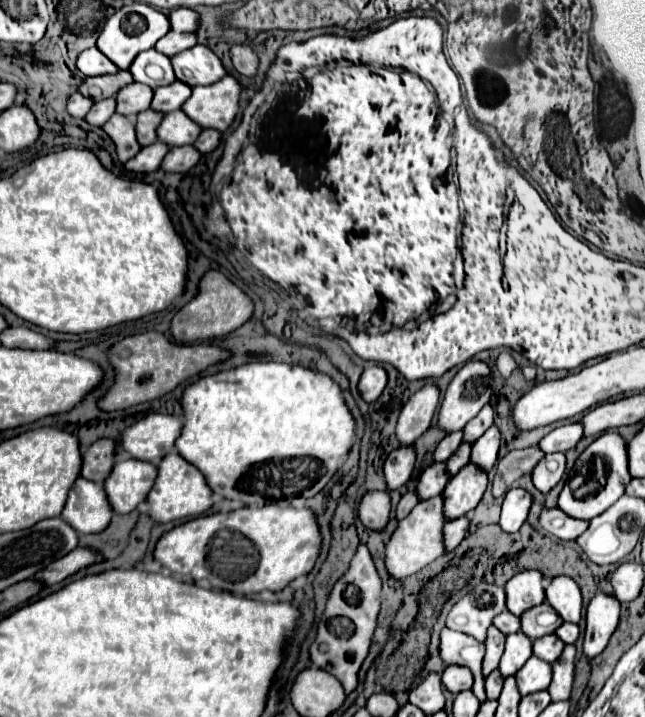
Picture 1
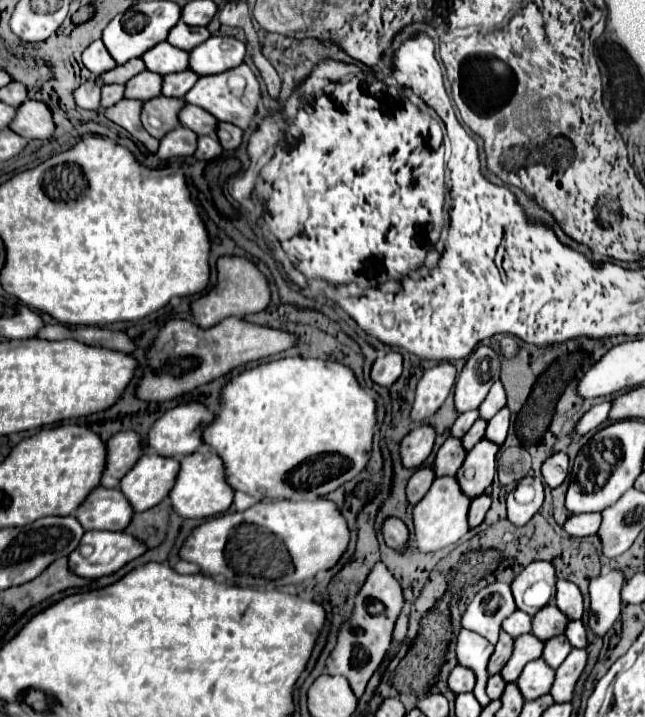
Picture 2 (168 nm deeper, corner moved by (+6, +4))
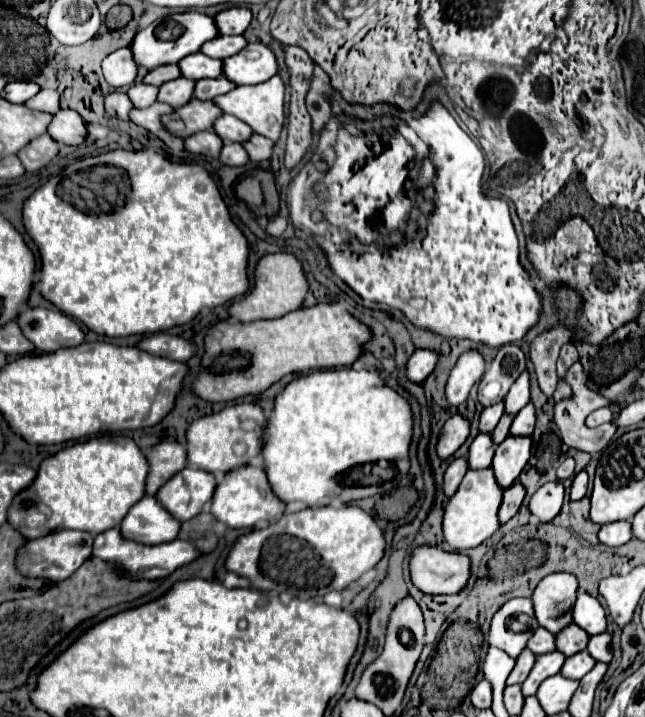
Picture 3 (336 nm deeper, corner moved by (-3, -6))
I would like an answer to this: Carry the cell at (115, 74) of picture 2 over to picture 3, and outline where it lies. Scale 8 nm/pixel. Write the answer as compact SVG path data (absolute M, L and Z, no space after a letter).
M167 64L167 66L159 66L155 70L151 70L147 76L145 76L145 84L155 84L155 86L161 86L169 80L175 80L181 76L181 70L177 64Z

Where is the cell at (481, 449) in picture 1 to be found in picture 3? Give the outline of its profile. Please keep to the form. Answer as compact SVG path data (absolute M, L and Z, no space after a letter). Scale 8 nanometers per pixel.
M529 402L525 408L521 408L521 412L515 416L511 432L513 436L531 436L535 430L535 406L533 402Z

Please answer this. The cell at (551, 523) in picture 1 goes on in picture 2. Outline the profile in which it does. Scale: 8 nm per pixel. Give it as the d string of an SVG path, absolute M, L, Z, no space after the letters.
M570 514L562 524L570 536L592 536L600 526L600 514Z

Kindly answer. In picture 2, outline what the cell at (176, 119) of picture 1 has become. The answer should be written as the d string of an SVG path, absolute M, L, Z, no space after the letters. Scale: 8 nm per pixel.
M182 106L182 110L178 112L178 120L182 126L190 128L192 132L196 132L198 136L212 136L216 130L218 120L212 118L212 114L208 114L206 110L200 110L196 106Z

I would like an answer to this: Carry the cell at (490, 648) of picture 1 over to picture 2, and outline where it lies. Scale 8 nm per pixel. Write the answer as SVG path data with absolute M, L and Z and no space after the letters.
M500 632L498 642L496 642L496 646L494 646L494 652L492 652L490 660L488 660L488 674L490 674L490 676L496 674L496 672L500 672L502 664L510 658L510 652L512 652L512 636Z

